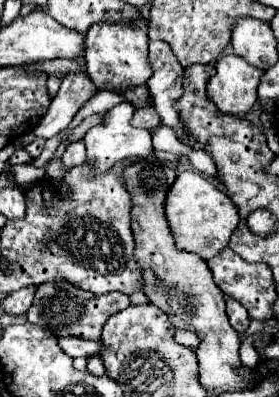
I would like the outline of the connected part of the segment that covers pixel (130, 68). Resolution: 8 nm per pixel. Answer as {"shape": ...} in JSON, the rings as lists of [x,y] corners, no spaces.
{"shape":[[[135,21],[135,23],[97,23],[91,27],[91,31],[85,35],[87,51],[87,71],[91,81],[99,91],[107,89],[111,93],[121,93],[127,89],[135,89],[139,85],[145,85],[151,77],[151,65],[147,59],[147,23]]]}

